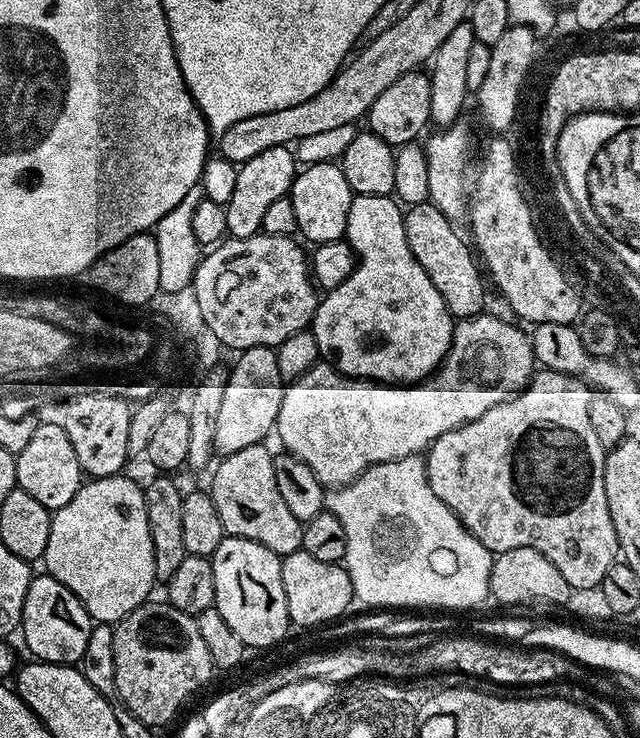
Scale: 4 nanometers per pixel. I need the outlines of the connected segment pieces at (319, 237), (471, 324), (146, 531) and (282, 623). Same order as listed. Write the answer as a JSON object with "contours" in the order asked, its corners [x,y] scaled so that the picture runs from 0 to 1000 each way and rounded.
{"contours":[[[[530,221],[483,222],[470,226],[463,234],[453,262],[459,295],[466,295],[464,316],[488,325],[489,332],[539,324],[552,264],[547,247],[541,247],[541,236],[531,229]]],[[[752,425],[720,432],[706,447],[706,467],[688,497],[661,518],[620,523],[558,515],[525,503],[517,492],[495,491],[445,524],[441,550],[428,581],[444,600],[442,611],[466,619],[508,659],[553,653],[581,629],[616,626],[622,621],[658,617],[691,588],[753,566],[759,556],[825,524],[834,508],[831,462],[823,449],[805,444],[775,428]]],[[[183,642],[180,645],[152,645],[127,654],[122,669],[103,680],[103,686],[86,690],[81,694],[81,706],[78,707],[78,734],[72,734],[72,745],[66,755],[66,764],[70,764],[73,779],[83,780],[97,794],[103,794],[128,816],[128,821],[144,835],[145,841],[180,847],[192,835],[202,835],[216,820],[227,817],[238,802],[238,795],[247,791],[244,774],[241,772],[241,734],[234,726],[234,702],[228,694],[228,675],[225,673],[225,661],[213,657],[200,646],[200,642]]],[[[352,725],[328,757],[334,772],[334,821],[353,837],[353,848],[389,879],[419,878],[434,871],[453,852],[447,799],[441,799],[439,755],[395,732]]]]}

